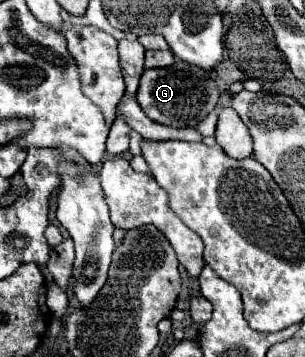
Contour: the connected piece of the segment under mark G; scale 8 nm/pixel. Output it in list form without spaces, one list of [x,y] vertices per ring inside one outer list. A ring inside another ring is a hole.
[[[177,59],[171,67],[145,69],[137,91],[137,103],[141,105],[145,115],[157,123],[169,127],[197,127],[199,121],[203,121],[203,117],[213,111],[219,95],[221,91],[217,83],[207,73],[201,73],[199,69],[195,69],[195,65],[187,65]]]

